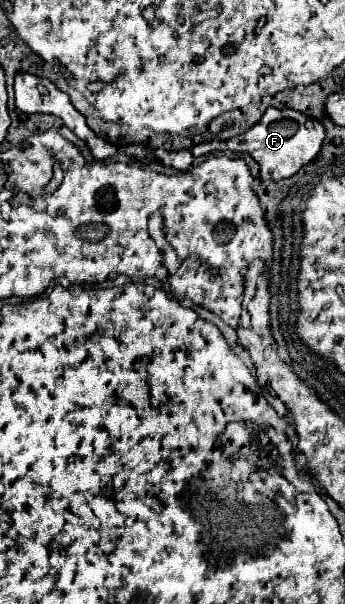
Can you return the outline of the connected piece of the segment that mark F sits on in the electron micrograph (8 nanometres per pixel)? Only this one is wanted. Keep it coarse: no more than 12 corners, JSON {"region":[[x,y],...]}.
{"region":[[268,108],[238,144],[260,180],[294,176],[324,142],[324,126]]}

